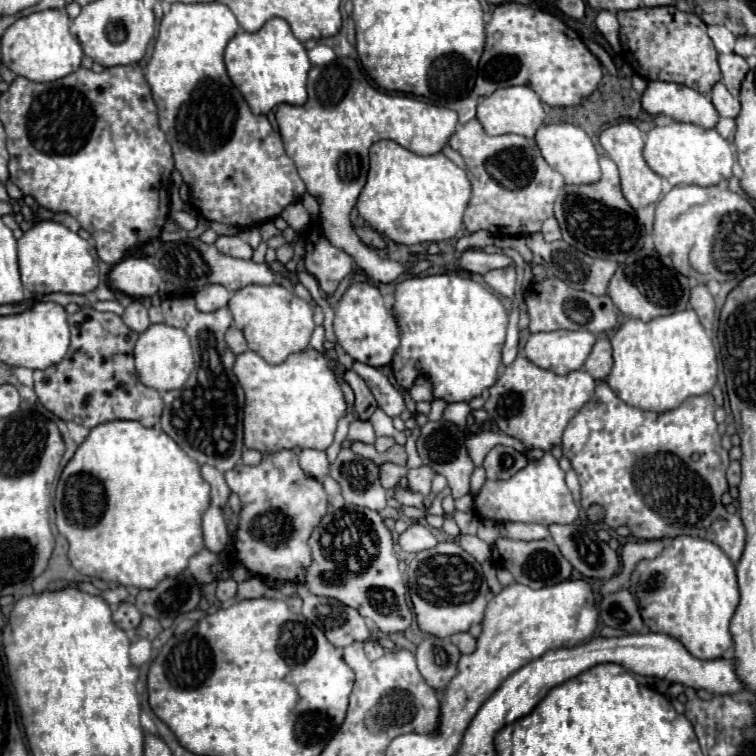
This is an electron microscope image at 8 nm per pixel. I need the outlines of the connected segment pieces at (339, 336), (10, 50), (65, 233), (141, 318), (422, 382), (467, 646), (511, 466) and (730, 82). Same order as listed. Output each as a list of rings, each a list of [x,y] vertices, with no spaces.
[[[354,282],[344,296],[340,298],[336,306],[336,316],[334,316],[334,334],[338,344],[344,348],[348,356],[352,356],[356,362],[382,368],[390,364],[398,344],[400,344],[400,334],[396,320],[392,312],[384,306],[382,294],[376,286],[370,282]]]
[[[42,10],[16,20],[2,36],[2,64],[14,74],[34,80],[52,82],[76,72],[82,66],[82,46],[70,34],[70,18],[66,10]]]
[[[38,222],[18,240],[18,266],[30,294],[86,294],[98,286],[99,260],[93,245],[58,222]]]
[[[132,302],[124,314],[122,314],[122,320],[124,324],[128,324],[128,328],[132,328],[134,332],[142,334],[150,328],[150,320],[148,320],[148,310],[144,308],[144,304],[140,302]]]
[[[418,378],[416,384],[410,388],[410,396],[412,400],[428,400],[432,402],[432,384],[428,378]]]
[[[468,632],[454,634],[454,636],[452,636],[452,642],[460,648],[460,652],[462,652],[462,654],[470,654],[470,652],[476,648],[476,640],[474,640]]]
[[[504,446],[492,448],[484,460],[486,476],[490,480],[506,480],[514,476],[518,470],[522,470],[526,464],[528,460],[524,454],[516,452],[514,448],[504,448]]]
[[[720,54],[718,56],[720,62],[720,70],[722,70],[722,82],[728,88],[728,92],[732,96],[738,96],[740,92],[740,84],[748,72],[748,64],[742,56],[738,54]]]

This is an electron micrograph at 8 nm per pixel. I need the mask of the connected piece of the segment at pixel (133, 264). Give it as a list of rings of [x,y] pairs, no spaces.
[[[128,256],[110,270],[108,282],[114,290],[120,290],[128,296],[146,298],[158,292],[160,274],[148,258]]]

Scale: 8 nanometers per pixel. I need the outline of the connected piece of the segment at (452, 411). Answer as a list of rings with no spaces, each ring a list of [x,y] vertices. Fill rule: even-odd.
[[[458,402],[458,404],[448,404],[448,408],[444,410],[444,418],[448,422],[454,422],[462,428],[466,428],[466,416],[470,412],[470,406],[466,402]]]

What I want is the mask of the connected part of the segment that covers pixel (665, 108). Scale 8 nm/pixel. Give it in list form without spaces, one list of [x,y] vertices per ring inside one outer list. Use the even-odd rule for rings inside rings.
[[[648,82],[642,94],[642,108],[648,114],[664,114],[678,122],[700,124],[702,128],[716,128],[720,120],[710,98],[672,82]]]

